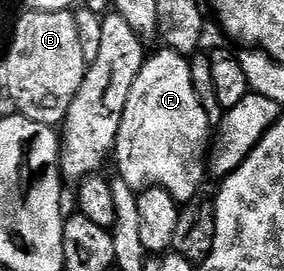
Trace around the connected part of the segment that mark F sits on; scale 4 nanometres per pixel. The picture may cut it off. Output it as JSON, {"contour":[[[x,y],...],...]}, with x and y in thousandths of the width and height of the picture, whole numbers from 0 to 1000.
{"contour":[[[567,173],[563,192],[549,192],[511,218],[500,258],[486,273],[486,288],[472,288],[472,317],[458,332],[458,362],[444,362],[444,406],[430,421],[430,465],[415,480],[415,509],[401,550],[401,594],[408,590],[408,620],[419,661],[444,672],[447,686],[475,701],[504,701],[514,694],[567,694],[602,716],[627,745],[644,745],[683,731],[722,690],[725,624],[732,613],[736,542],[739,542],[739,461],[725,435],[725,406],[711,406],[711,376],[697,376],[697,347],[683,347],[683,303],[669,288],[669,221],[665,210],[606,192],[592,177]]]}

